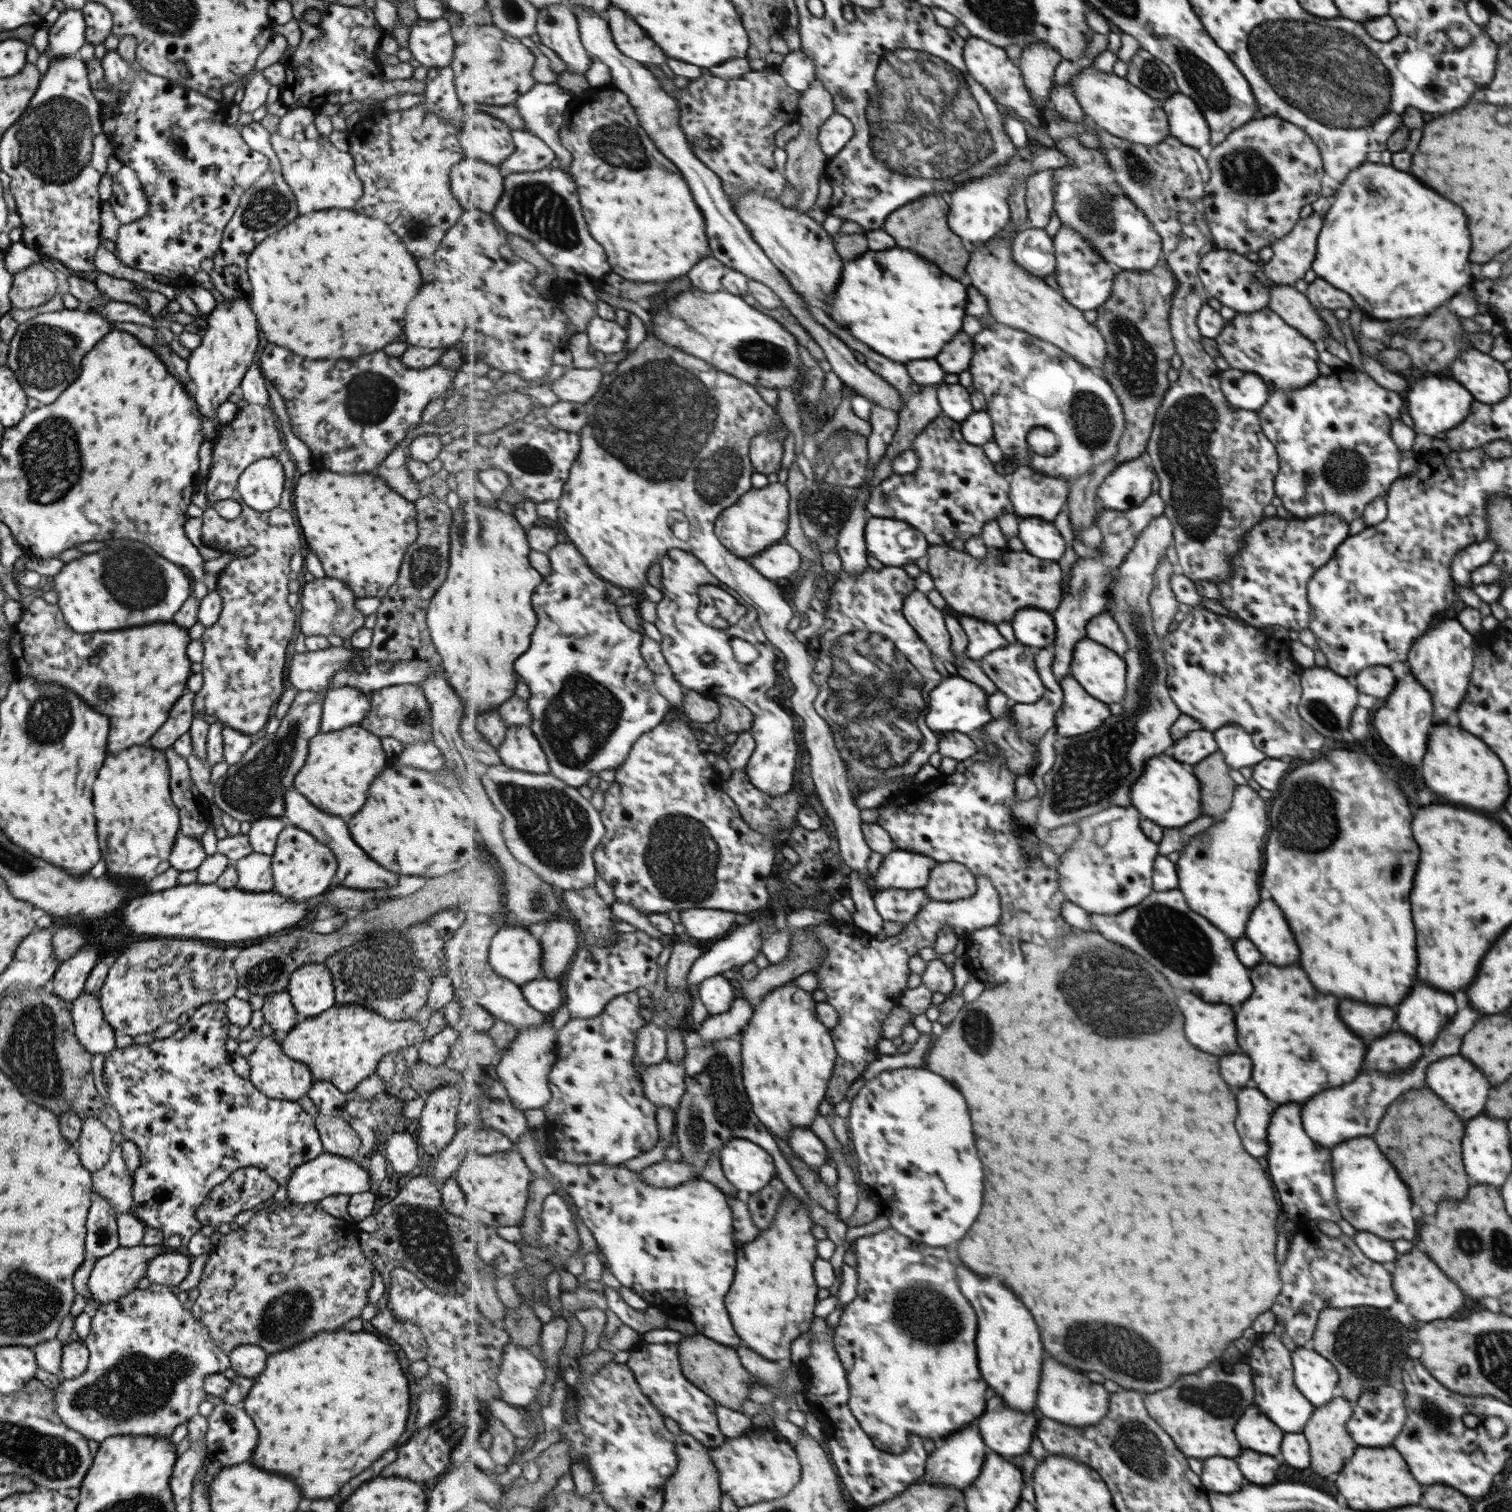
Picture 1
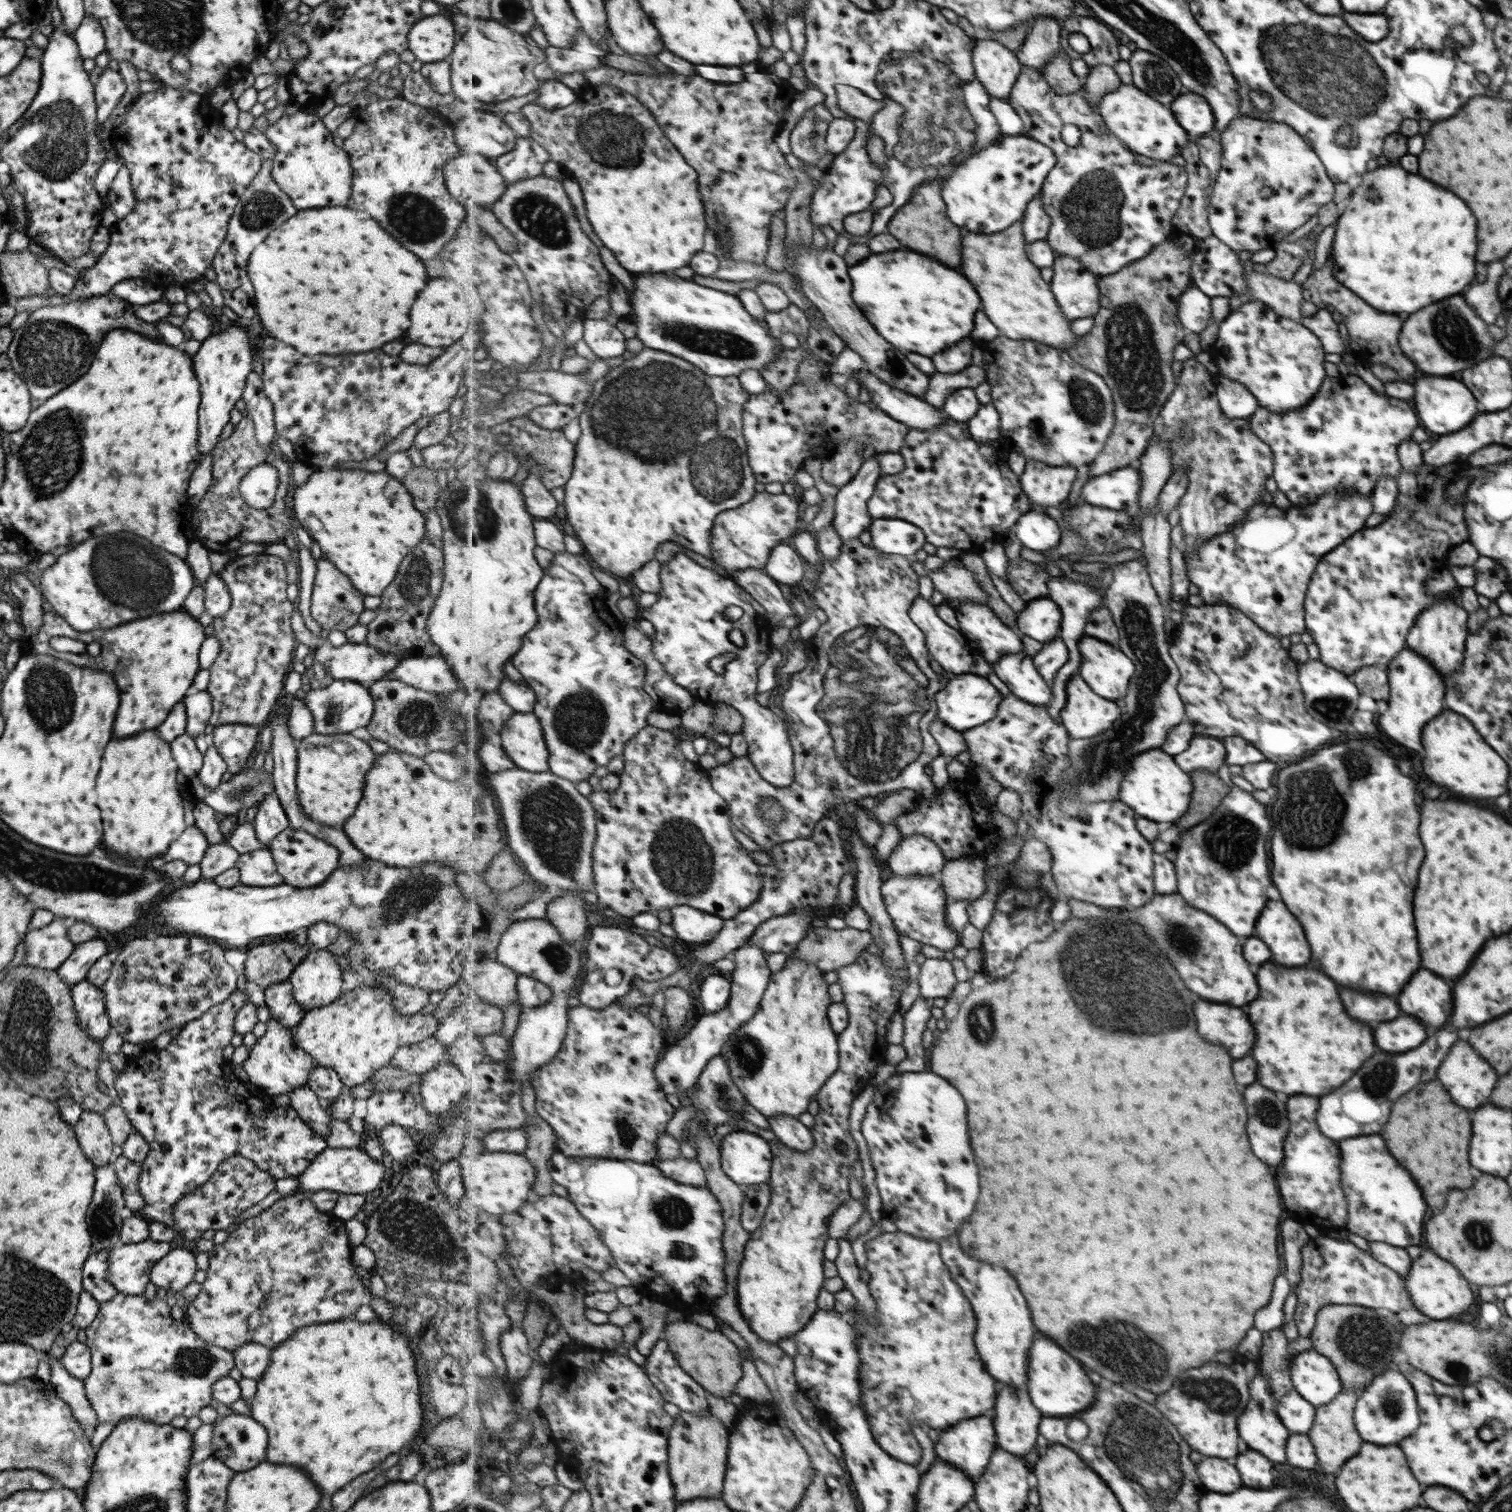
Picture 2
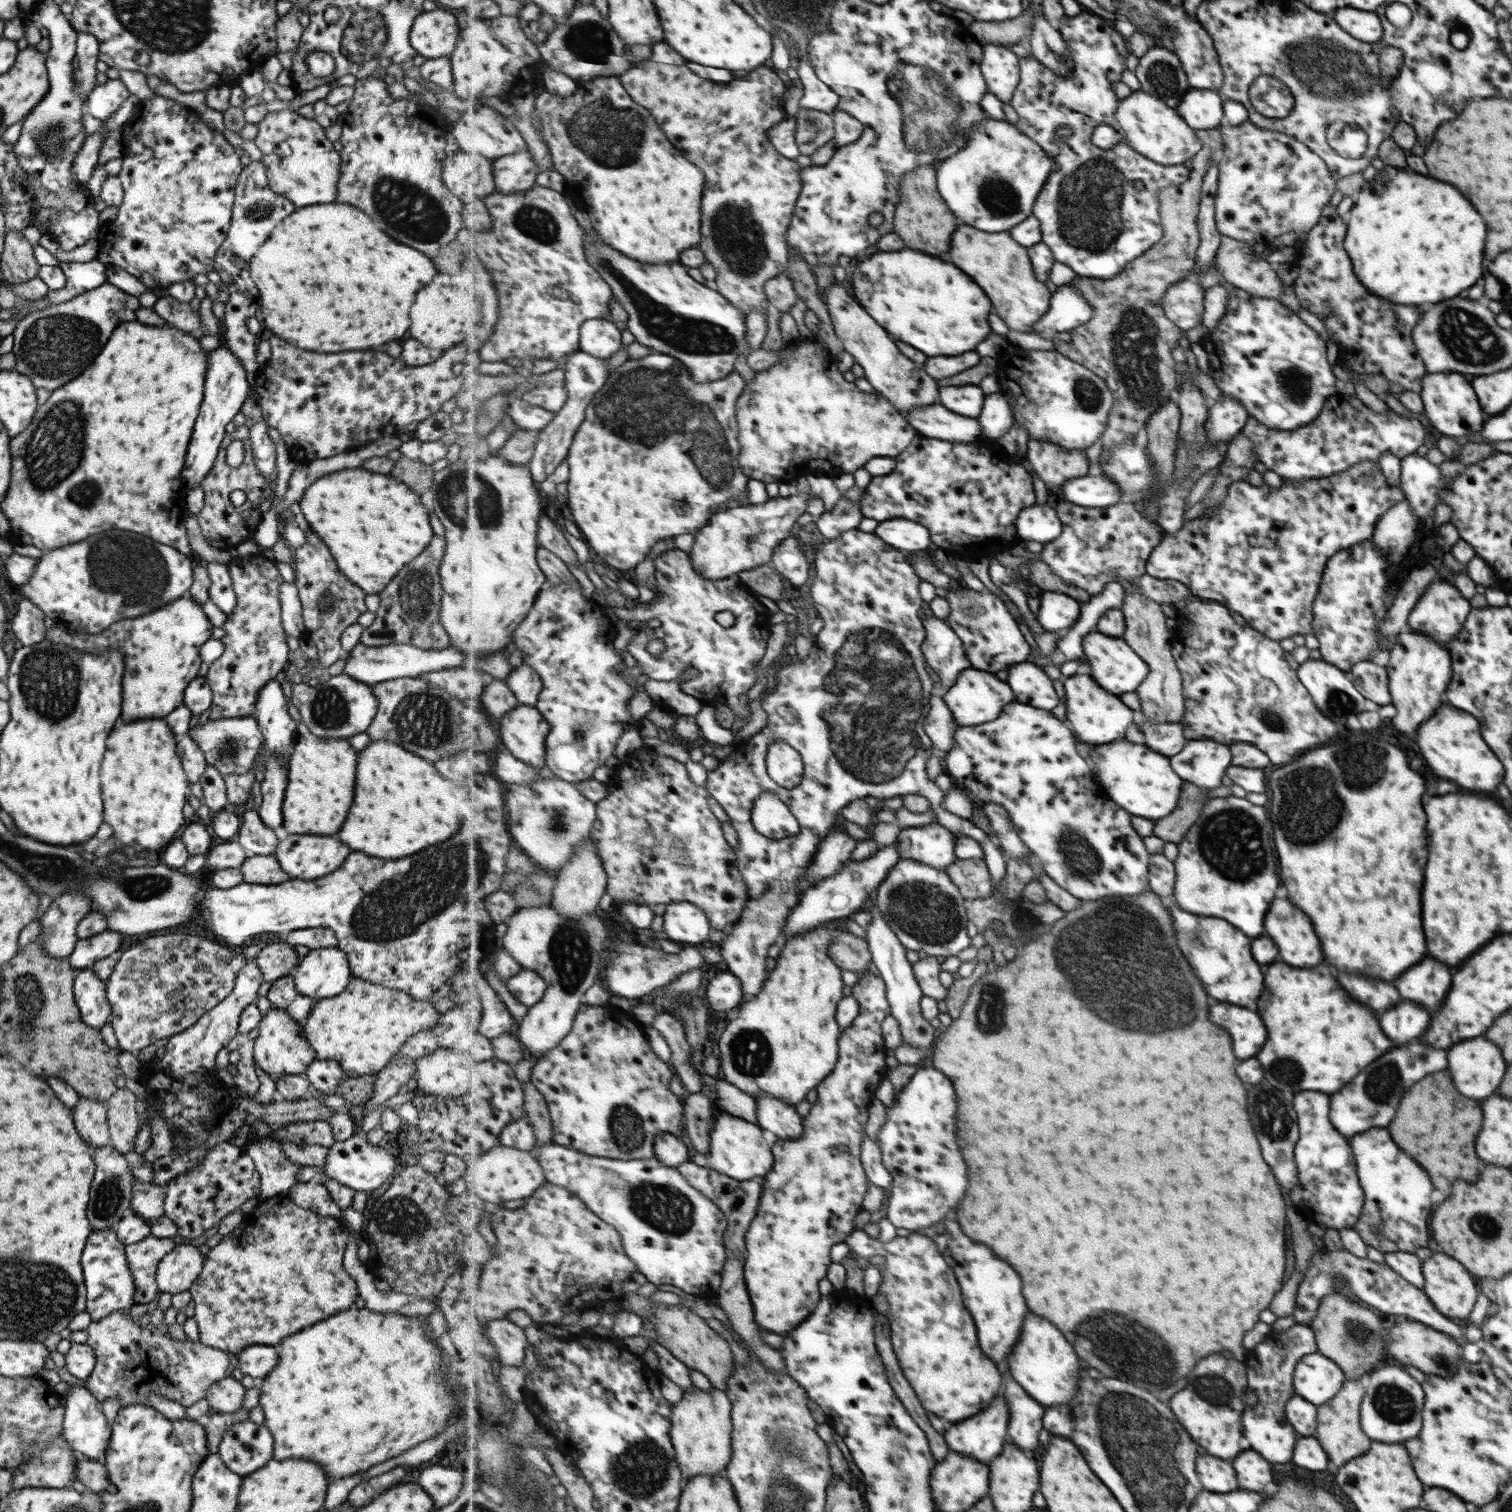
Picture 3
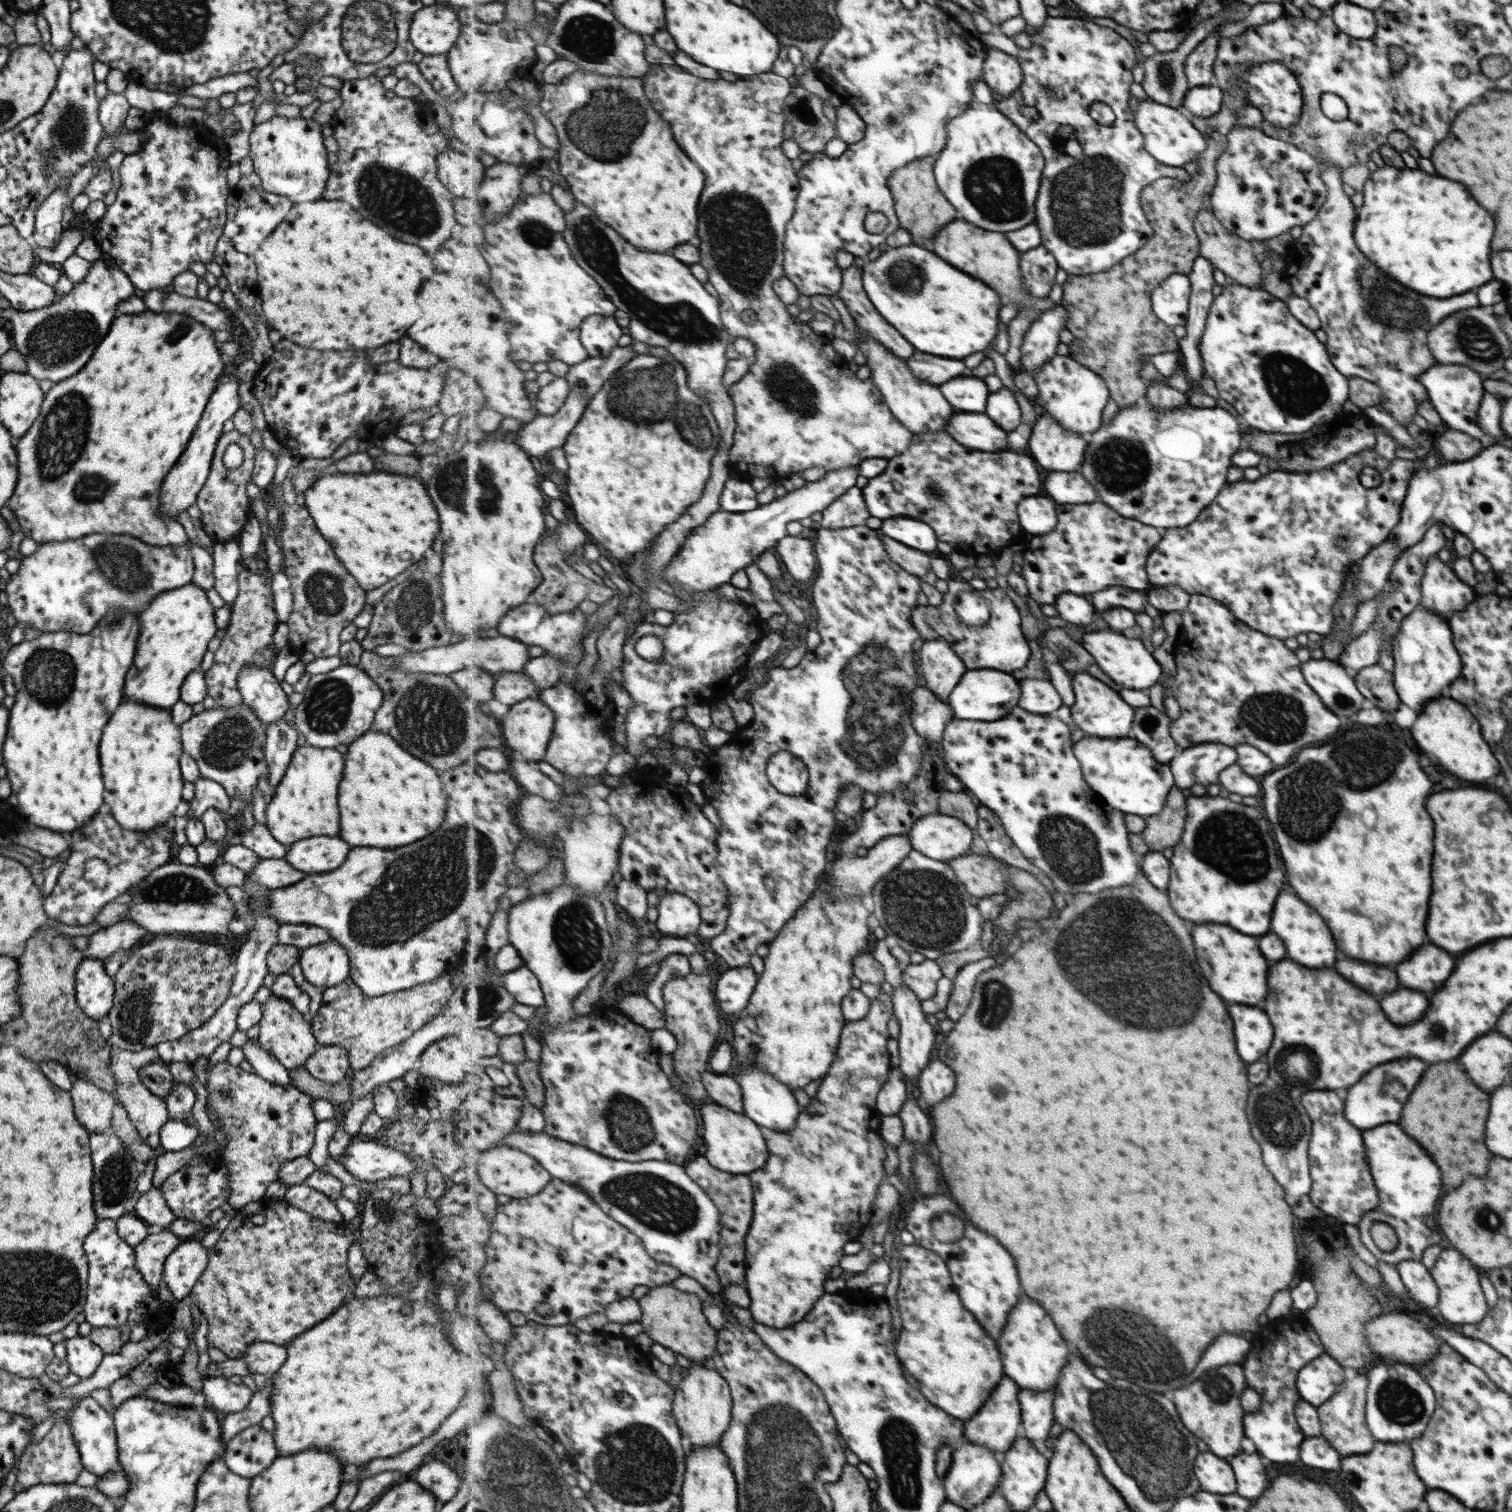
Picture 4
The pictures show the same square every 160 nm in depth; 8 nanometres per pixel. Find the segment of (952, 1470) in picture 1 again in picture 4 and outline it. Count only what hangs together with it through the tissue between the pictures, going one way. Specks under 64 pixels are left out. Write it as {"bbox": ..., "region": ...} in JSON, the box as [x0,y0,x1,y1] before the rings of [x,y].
{"bbox":[965,1376,1023,1456],"region":[[[1009,1376],[1003,1378],[1003,1382],[999,1384],[999,1390],[995,1390],[995,1394],[991,1396],[991,1402],[987,1402],[987,1406],[983,1406],[983,1410],[977,1416],[965,1422],[967,1441],[979,1444],[979,1446],[987,1446],[1000,1456],[1013,1447],[1019,1436],[1022,1435],[1023,1428],[1020,1389],[1018,1382],[1011,1380]]]}

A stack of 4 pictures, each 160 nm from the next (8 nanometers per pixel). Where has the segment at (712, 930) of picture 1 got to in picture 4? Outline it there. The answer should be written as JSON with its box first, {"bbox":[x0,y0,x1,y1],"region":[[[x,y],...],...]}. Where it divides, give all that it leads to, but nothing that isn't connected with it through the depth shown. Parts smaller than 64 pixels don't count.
{"bbox":[657,893,702,936],"region":[[[667,893],[659,899],[657,928],[665,936],[699,934],[702,911],[694,899],[683,893]]]}

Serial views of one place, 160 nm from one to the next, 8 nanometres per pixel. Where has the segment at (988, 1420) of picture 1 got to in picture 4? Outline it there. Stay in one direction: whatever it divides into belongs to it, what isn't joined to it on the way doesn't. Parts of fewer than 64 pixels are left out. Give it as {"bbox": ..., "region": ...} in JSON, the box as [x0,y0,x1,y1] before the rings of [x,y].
{"bbox":[1019,1389,1056,1453],"region":[[[1020,1389],[1019,1396],[1022,1402],[1022,1435],[1029,1438],[1035,1447],[1045,1453],[1047,1450],[1045,1442],[1047,1442],[1051,1428],[1056,1422],[1054,1407],[1056,1393]]]}

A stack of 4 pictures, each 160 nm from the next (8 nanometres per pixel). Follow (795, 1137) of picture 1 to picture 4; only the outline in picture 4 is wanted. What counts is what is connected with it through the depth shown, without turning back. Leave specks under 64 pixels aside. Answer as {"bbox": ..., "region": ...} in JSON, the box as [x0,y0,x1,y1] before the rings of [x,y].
{"bbox":[738,1066,802,1133],"region":[[[753,1066],[742,1072],[738,1083],[745,1095],[745,1114],[754,1119],[761,1126],[773,1131],[784,1133],[794,1129],[797,1125],[798,1116],[802,1113],[802,1106],[798,1104],[794,1090],[787,1083],[777,1080],[769,1072]]]}

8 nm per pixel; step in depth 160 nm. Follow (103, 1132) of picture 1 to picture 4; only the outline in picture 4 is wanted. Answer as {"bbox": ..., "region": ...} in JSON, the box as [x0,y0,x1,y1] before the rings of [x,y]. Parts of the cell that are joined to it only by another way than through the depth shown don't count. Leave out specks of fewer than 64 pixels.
{"bbox":[68,1077,115,1133],"region":[[[72,1077],[71,1090],[68,1094],[72,1102],[77,1122],[87,1132],[102,1133],[110,1128],[110,1116],[115,1098],[111,1093],[85,1082],[81,1077]]]}

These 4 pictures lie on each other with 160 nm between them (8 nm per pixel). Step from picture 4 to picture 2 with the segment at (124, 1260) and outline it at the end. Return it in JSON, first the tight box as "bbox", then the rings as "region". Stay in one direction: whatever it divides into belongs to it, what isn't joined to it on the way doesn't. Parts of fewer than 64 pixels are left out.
{"bbox":[82,1249,116,1303],"region":[[[110,1249],[93,1251],[82,1262],[82,1290],[99,1303],[116,1295],[115,1287],[106,1279]]]}

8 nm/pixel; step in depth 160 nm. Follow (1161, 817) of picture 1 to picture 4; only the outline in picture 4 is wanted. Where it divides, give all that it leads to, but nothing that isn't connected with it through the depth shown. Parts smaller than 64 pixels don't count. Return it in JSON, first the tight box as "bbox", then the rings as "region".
{"bbox":[1074,736,1174,817],"region":[[[1084,736],[1074,743],[1074,750],[1082,762],[1086,781],[1106,804],[1135,816],[1151,817],[1159,813],[1174,780],[1169,766],[1157,764],[1151,758],[1151,752],[1143,748],[1137,739]]]}

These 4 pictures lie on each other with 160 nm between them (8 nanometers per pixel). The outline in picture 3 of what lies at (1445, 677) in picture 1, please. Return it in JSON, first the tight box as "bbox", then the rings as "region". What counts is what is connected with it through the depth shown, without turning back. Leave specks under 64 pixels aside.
{"bbox":[1407,579,1469,647],"region":[[[1433,579],[1425,590],[1418,596],[1417,604],[1412,607],[1407,617],[1409,629],[1429,635],[1432,639],[1440,642],[1444,647],[1449,640],[1457,636],[1465,617],[1469,614],[1469,602],[1462,594],[1447,584],[1443,579]]]}

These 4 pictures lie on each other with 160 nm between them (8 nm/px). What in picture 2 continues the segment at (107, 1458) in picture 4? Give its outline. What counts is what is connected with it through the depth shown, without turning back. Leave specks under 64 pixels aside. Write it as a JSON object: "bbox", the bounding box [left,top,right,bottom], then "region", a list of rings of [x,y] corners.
{"bbox":[47,1355,98,1438],"region":[[[47,1355],[50,1366],[50,1383],[54,1391],[63,1402],[70,1406],[71,1414],[74,1415],[75,1422],[80,1424],[84,1435],[88,1438],[98,1425],[95,1411],[91,1408],[87,1400],[83,1381],[73,1378],[60,1363],[59,1359]]]}

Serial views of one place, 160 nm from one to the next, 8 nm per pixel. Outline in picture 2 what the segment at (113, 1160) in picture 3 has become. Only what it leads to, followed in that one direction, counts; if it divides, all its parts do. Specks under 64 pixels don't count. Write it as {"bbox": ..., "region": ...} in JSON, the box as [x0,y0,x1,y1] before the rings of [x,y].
{"bbox":[86,1161,124,1251],"region":[[[111,1161],[95,1168],[92,1197],[86,1208],[87,1232],[93,1251],[111,1249],[119,1245],[122,1219],[119,1210],[124,1200]]]}

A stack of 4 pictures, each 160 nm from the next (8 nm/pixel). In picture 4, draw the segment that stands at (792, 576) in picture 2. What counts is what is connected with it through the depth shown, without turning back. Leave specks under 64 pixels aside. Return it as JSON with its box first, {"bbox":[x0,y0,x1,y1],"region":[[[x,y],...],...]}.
{"bbox":[776,536,819,582],"region":[[[787,536],[778,543],[776,551],[788,573],[797,581],[807,582],[819,569],[813,542],[807,538]]]}

